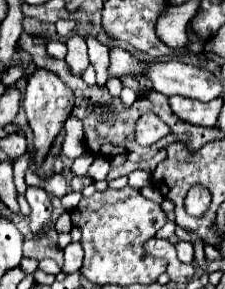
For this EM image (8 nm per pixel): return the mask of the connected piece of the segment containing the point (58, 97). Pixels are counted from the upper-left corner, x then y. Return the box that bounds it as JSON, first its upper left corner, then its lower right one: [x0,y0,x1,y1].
[23,69,73,165]

